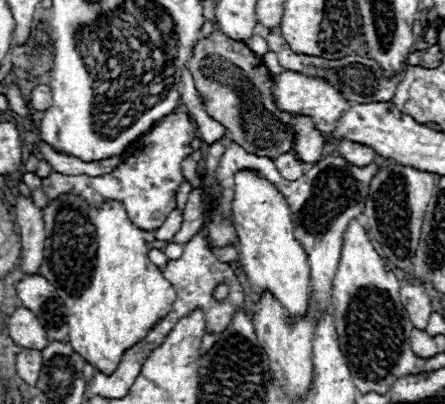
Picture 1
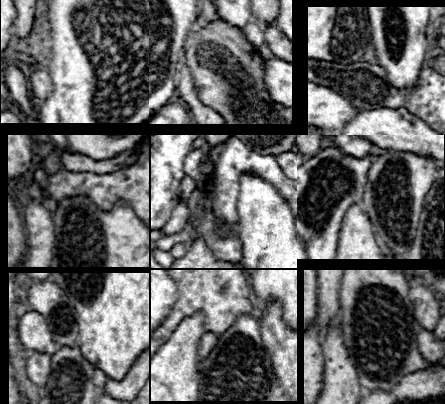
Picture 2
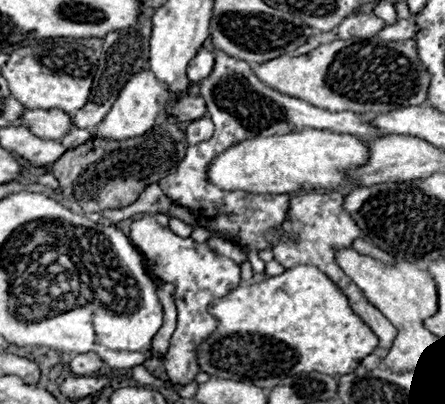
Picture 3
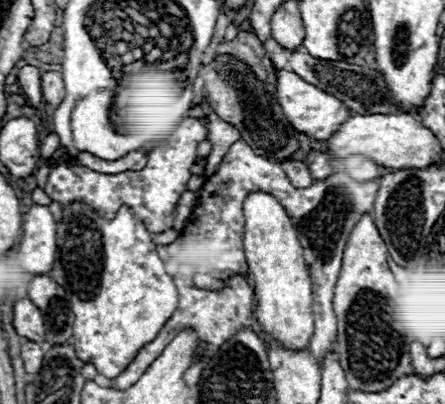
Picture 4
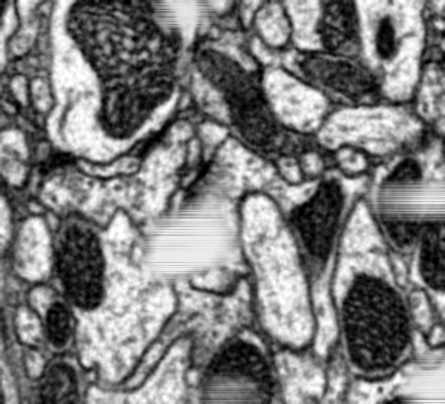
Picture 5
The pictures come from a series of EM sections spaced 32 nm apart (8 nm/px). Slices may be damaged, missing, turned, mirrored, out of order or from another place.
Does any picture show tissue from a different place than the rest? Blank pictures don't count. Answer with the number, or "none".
none

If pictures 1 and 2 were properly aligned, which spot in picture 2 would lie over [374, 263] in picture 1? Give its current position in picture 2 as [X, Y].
[372, 252]

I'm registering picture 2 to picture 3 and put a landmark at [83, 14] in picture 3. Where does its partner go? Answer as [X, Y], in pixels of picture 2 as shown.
[395, 39]

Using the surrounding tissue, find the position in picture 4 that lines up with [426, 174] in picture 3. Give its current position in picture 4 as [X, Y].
[282, 403]

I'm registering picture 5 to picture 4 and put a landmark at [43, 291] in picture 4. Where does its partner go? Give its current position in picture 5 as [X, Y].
[41, 298]

